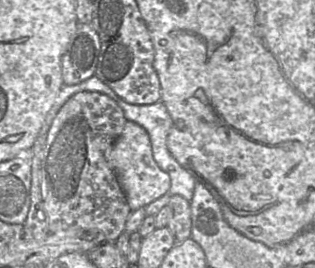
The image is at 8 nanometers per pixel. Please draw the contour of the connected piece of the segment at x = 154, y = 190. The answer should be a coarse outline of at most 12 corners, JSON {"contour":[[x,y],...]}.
{"contour":[[126,121],[107,148],[132,211],[169,192],[149,135]]}

